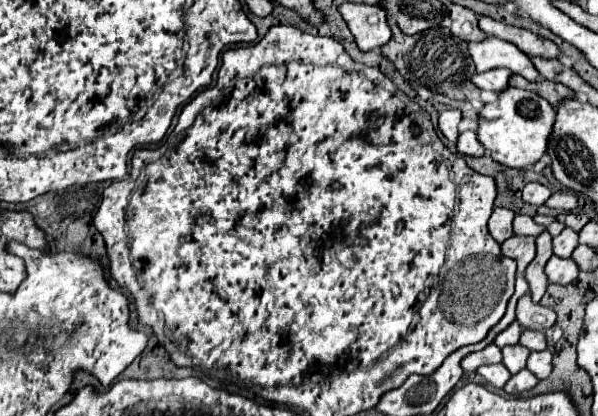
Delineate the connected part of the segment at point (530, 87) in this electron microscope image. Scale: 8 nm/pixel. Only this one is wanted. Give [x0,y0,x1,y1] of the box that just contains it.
[511,75,575,107]

